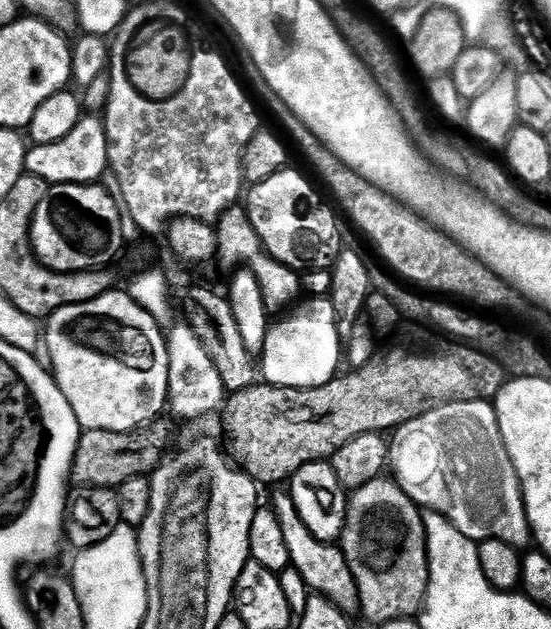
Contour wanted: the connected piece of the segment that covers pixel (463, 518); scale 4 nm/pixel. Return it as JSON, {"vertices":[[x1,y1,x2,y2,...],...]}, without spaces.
{"vertices":[[487,400,457,402,429,410,399,428,389,440,389,464,403,493,420,509,440,512,465,538,496,540,520,550,532,543,531,523,517,470,505,450,495,409]]}

